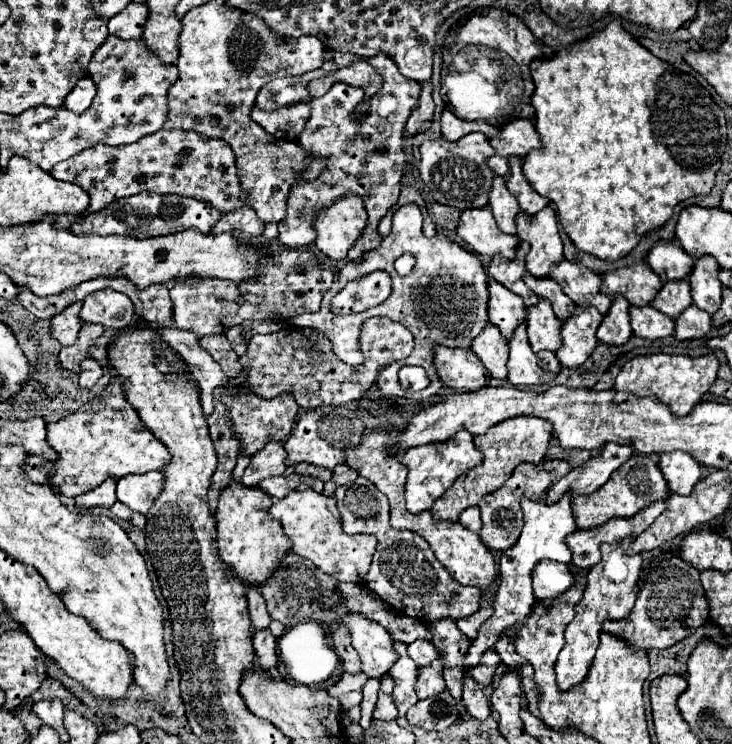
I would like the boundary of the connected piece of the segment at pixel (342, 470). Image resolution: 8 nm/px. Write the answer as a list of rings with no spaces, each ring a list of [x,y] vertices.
[[[341,464],[333,470],[333,478],[329,482],[325,482],[325,490],[323,494],[327,496],[333,496],[333,492],[341,486],[341,484],[347,484],[347,482],[353,482],[357,478],[357,472],[351,470],[347,464]]]

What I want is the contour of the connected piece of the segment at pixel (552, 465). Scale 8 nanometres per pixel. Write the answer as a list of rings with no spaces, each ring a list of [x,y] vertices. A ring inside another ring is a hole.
[[[545,460],[539,466],[519,464],[517,470],[513,472],[513,476],[497,492],[487,494],[479,502],[479,510],[481,510],[481,518],[483,518],[483,528],[481,528],[479,536],[481,536],[483,544],[487,548],[491,548],[491,550],[507,550],[507,548],[511,548],[519,540],[521,528],[523,528],[523,512],[521,512],[521,504],[519,504],[521,496],[531,498],[531,494],[543,494],[559,478],[563,478],[569,472],[571,472],[571,464],[565,464],[565,460]]]

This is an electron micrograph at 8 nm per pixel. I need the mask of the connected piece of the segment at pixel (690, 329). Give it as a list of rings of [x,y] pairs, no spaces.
[[[697,306],[685,310],[679,320],[675,320],[675,338],[677,340],[697,340],[705,338],[711,330],[711,316],[701,312]]]

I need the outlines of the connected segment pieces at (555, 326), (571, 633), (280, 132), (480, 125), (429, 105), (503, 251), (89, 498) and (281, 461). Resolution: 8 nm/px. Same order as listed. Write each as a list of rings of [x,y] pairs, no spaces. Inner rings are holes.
[[[543,300],[531,308],[527,308],[527,334],[533,352],[561,348],[561,320],[553,316],[549,300]]]
[[[631,538],[623,540],[621,544],[613,546],[613,544],[603,544],[601,546],[601,562],[595,564],[589,572],[587,572],[587,586],[583,592],[581,602],[575,606],[575,618],[567,624],[565,630],[565,646],[559,652],[559,658],[555,662],[555,674],[557,674],[557,684],[559,690],[569,690],[577,684],[581,684],[581,680],[585,680],[589,666],[593,662],[595,650],[599,646],[599,632],[601,632],[601,624],[605,620],[623,620],[629,616],[635,598],[637,598],[637,580],[643,568],[643,556],[635,554],[635,556],[627,556],[625,550],[631,546]]]
[[[299,102],[295,106],[285,106],[271,113],[263,112],[254,106],[251,112],[251,118],[278,140],[297,140],[309,116],[311,108],[305,102]]]
[[[445,110],[443,116],[441,116],[441,130],[443,130],[443,138],[445,140],[459,140],[471,132],[481,132],[485,134],[487,138],[493,138],[499,128],[497,126],[491,126],[483,120],[477,120],[477,122],[465,122],[461,118],[457,118],[451,110]]]
[[[425,82],[421,84],[421,96],[419,96],[419,102],[417,106],[413,108],[413,114],[409,116],[407,120],[407,126],[405,126],[405,136],[413,136],[417,134],[419,126],[427,120],[433,118],[433,110],[435,110],[435,102],[431,98],[431,92],[433,92],[433,86],[431,82]]]
[[[473,208],[461,212],[461,222],[457,226],[457,234],[475,250],[475,254],[489,258],[505,258],[513,260],[515,250],[519,246],[517,236],[503,234],[489,208]]]
[[[105,480],[101,486],[97,486],[95,490],[83,494],[83,496],[77,496],[75,498],[77,506],[79,508],[95,508],[95,506],[101,506],[101,508],[111,508],[117,498],[115,498],[115,480]]]
[[[269,442],[261,452],[257,452],[251,458],[251,464],[247,466],[241,482],[247,488],[253,488],[269,476],[281,476],[287,468],[285,458],[287,458],[287,452],[283,450],[283,446],[277,442]]]

